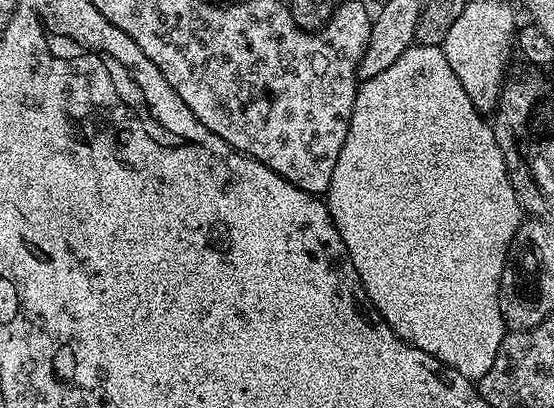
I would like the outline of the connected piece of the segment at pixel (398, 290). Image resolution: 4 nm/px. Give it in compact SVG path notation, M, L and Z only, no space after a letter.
M414 44L402 52L402 56L398 56L398 60L386 68L386 72L359 83L354 112L350 116L350 128L346 132L342 152L338 152L338 164L334 164L334 176L330 176L326 195L328 211L338 228L338 236L342 236L342 244L346 244L346 252L362 280L364 291L386 324L390 324L402 341L409 342L414 348L422 348L422 352L434 356L434 360L473 380L479 380L486 376L486 372L490 372L490 364L494 364L494 356L498 356L498 348L506 333L498 304L498 288L504 262L508 259L508 249L522 221L520 198L512 187L502 148L498 148L496 143L495 129L484 122L487 122L485 115L476 110L474 104L470 104L470 96L466 96L466 88L462 88L458 76L454 76L454 68L450 68L443 49Z

